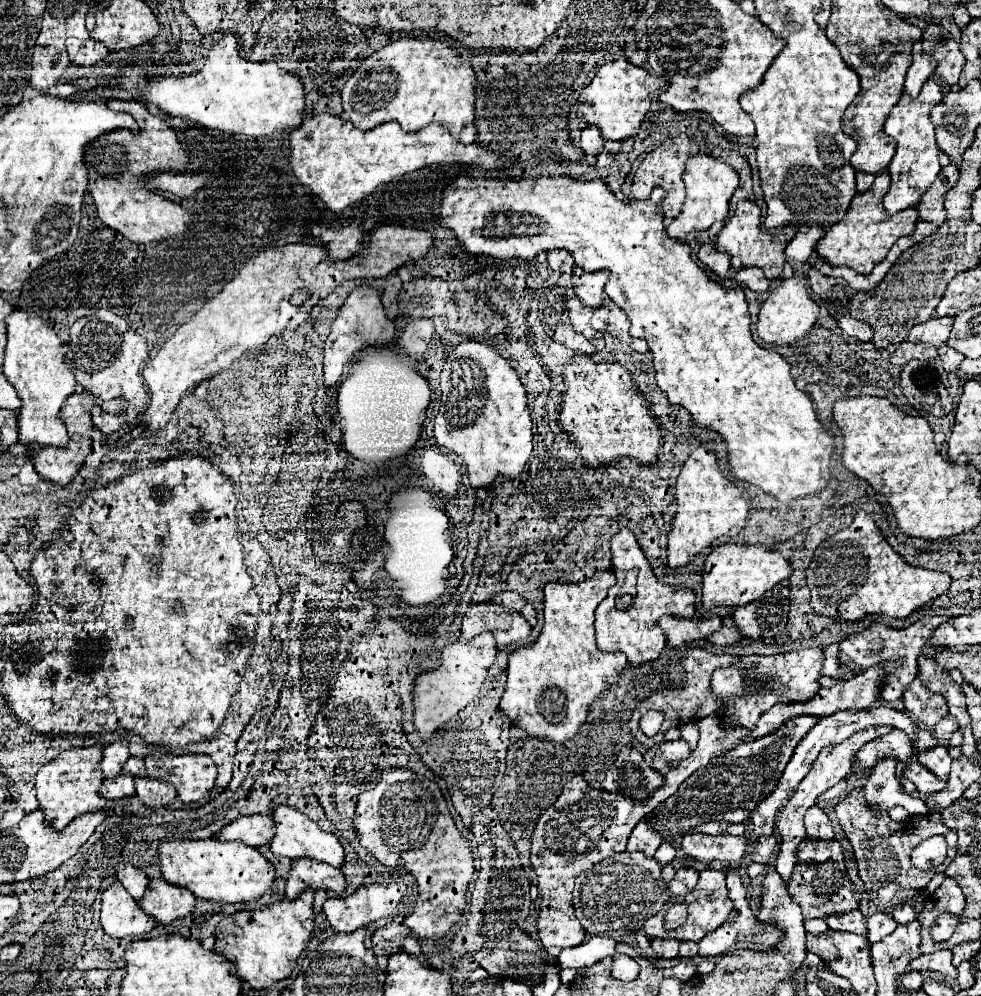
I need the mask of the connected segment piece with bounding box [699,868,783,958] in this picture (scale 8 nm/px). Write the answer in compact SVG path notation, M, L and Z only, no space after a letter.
M731 868L731 872L727 872L727 888L729 888L729 898L733 900L733 910L731 916L723 922L723 926L719 926L715 932L707 934L701 942L699 942L699 956L707 958L707 956L719 956L721 952L727 952L733 944L737 942L753 942L753 944L763 944L765 948L775 948L781 940L783 940L783 930L777 928L777 924L771 922L759 922L755 918L755 914L751 912L749 904L747 904L747 896L745 896L745 888L741 882L741 876L735 868Z

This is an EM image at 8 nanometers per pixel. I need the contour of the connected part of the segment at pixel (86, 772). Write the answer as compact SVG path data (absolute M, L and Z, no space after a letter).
M95 744L89 748L65 750L57 758L39 768L35 776L37 800L41 804L41 810L45 812L47 824L51 824L55 830L63 830L79 814L105 808L107 800L99 796L99 786L105 778L101 772L101 758L103 758L103 746Z

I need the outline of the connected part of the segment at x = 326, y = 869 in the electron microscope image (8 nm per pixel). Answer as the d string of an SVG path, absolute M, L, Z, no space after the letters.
M311 858L295 860L289 870L285 894L287 898L293 900L305 888L313 888L313 890L323 888L323 890L333 890L335 894L343 894L345 878L339 868L331 868L329 864L323 864L319 860L311 860Z

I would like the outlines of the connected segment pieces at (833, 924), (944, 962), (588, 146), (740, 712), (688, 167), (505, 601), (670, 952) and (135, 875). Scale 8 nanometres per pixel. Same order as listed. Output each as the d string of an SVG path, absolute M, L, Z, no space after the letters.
M859 910L843 912L843 916L827 916L825 922L831 930L839 930L839 932L853 932L853 934L861 934L861 936L865 936L865 932L867 932L867 928L863 924L863 914Z
M937 950L931 954L923 954L919 958L915 958L909 968L917 970L917 972L925 972L925 970L933 970L939 972L951 980L957 978L957 968L951 964L951 950Z
M595 126L583 130L581 134L581 148L585 150L585 154L591 156L599 156L603 152L603 136L599 136L599 130Z
M809 646L801 650L793 650L787 654L775 656L745 656L741 662L717 668L713 672L711 690L723 706L719 708L723 722L735 726L745 726L747 730L755 728L759 716L767 712L773 704L781 702L803 702L817 694L819 690L819 672L821 672L821 646Z
M695 154L685 164L683 182L685 182L685 190L687 190L685 204L683 204L679 216L667 226L667 234L675 240L683 240L683 236L689 232L707 230L713 226L713 222L727 218L729 200L739 184L739 174L719 158L713 158L709 154Z
M501 592L501 594L495 594L489 602L503 604L505 608L511 608L511 610L521 610L525 606L525 600L517 592Z
M655 938L651 946L659 958L673 960L674 956L679 955L680 941L673 940L673 938Z
M119 864L117 866L117 880L127 888L127 892L135 900L141 900L141 896L147 890L147 884L149 884L149 878L145 876L145 872L131 866L131 864Z

